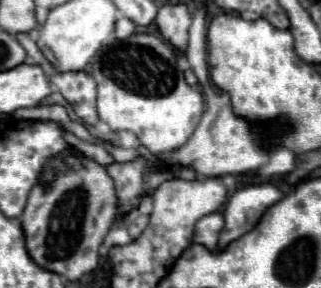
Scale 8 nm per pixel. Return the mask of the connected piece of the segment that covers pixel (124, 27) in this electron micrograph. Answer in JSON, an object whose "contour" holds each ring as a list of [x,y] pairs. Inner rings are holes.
{"contour":[[[119,17],[115,23],[115,39],[127,39],[135,33],[135,23],[131,23],[127,17]]]}

